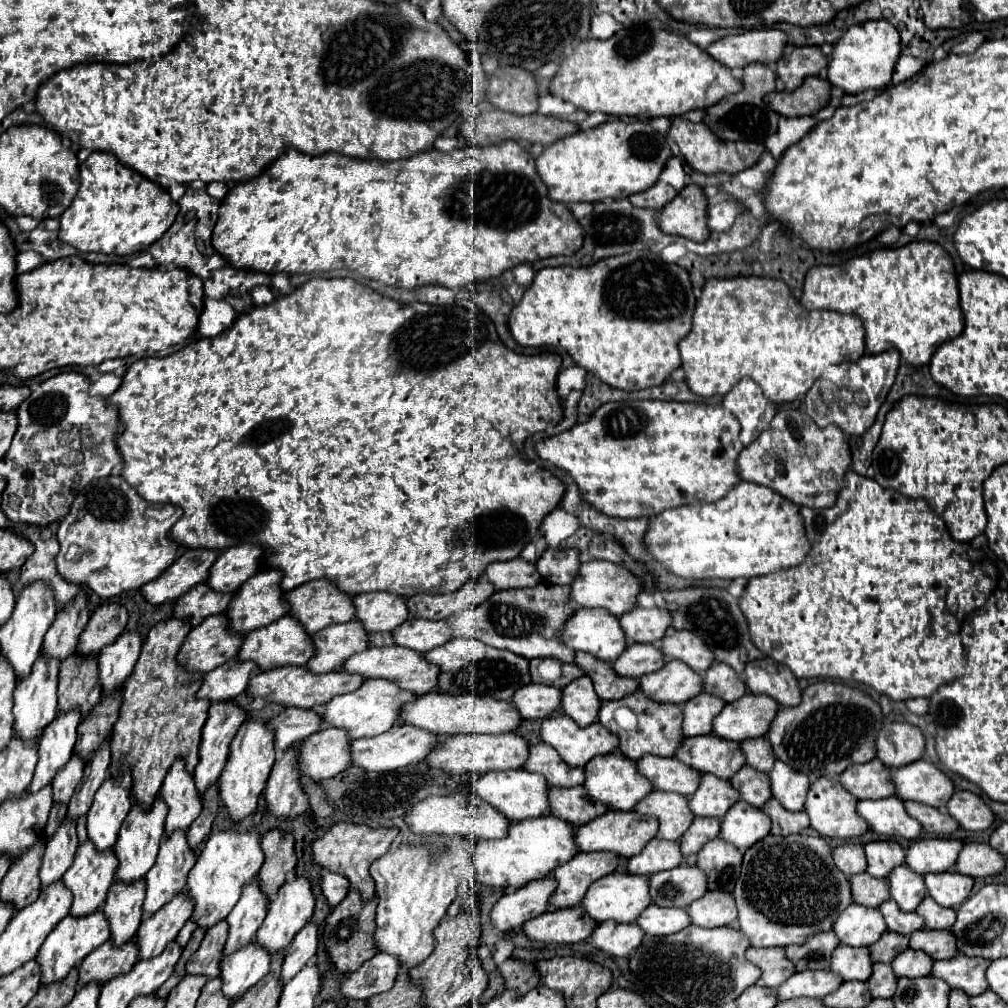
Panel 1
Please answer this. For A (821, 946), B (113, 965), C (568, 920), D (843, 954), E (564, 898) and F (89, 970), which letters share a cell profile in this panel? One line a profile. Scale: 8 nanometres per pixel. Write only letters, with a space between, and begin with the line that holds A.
A
B F
C
D
E

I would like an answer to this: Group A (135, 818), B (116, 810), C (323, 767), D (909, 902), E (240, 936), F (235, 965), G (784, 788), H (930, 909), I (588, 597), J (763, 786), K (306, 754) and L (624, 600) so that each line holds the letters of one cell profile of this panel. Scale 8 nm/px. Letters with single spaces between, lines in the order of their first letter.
A
B
C K
D
E
F
G
H
I L
J

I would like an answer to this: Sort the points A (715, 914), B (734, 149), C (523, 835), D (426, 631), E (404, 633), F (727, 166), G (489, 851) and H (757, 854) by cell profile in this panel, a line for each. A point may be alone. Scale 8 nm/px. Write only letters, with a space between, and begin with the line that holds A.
A
B F
C G
D E
H

